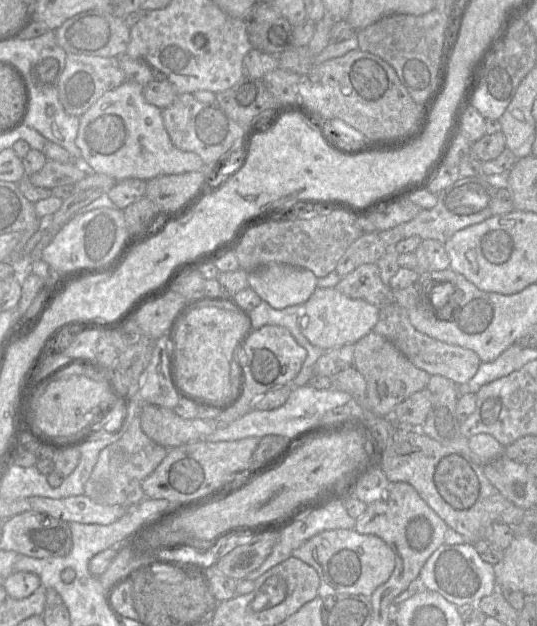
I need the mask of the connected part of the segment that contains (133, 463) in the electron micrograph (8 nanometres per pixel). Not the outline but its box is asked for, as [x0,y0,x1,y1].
[84,415,167,507]

